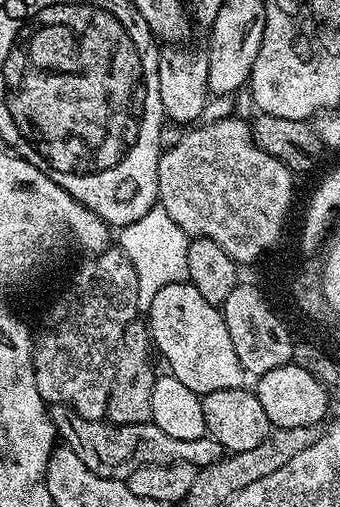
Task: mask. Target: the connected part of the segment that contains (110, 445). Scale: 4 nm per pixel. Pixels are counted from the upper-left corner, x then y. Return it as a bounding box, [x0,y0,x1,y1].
[49,403,225,481]

